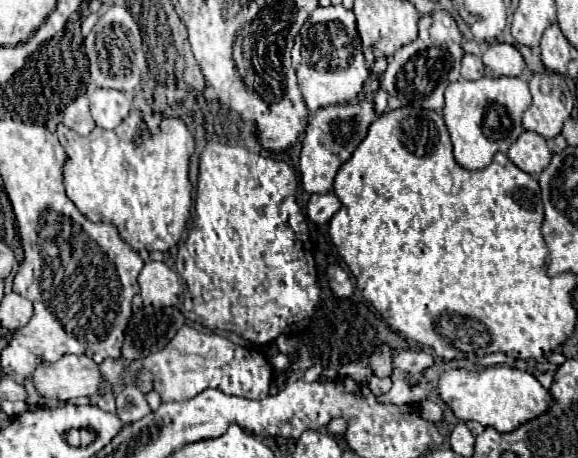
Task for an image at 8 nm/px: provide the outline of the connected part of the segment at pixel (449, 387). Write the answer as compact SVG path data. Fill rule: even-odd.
M494 365L480 371L448 369L438 379L438 395L460 421L478 421L484 427L494 427L498 433L514 431L518 425L538 417L550 405L550 393L536 377L506 365Z

